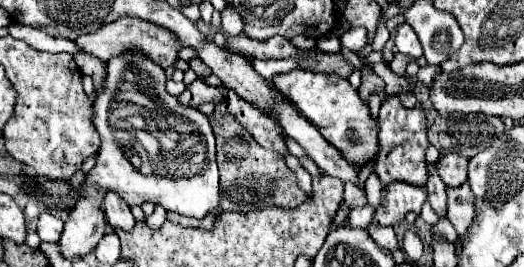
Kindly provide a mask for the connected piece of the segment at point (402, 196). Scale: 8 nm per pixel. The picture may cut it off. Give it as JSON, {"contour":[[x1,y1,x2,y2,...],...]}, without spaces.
{"contour":[[400,181,386,185,386,197,374,213,378,225,398,225,408,211,420,213,422,203,426,201,426,187,416,189,416,185,402,185]]}

